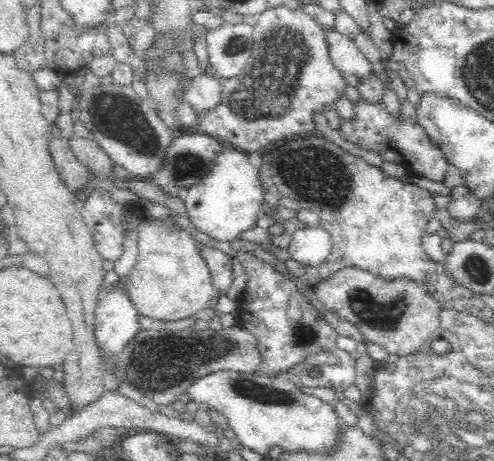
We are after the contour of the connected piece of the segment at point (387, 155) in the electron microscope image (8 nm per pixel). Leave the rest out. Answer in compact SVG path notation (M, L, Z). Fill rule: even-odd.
M362 101L355 107L356 116L350 122L342 121L341 136L350 142L358 144L363 149L379 150L384 161L394 161L405 166L409 173L427 178L434 182L441 182L445 178L445 171L450 168L444 153L439 148L432 146L428 134L418 125L410 123L407 118L399 126L391 122L385 106L373 105Z

